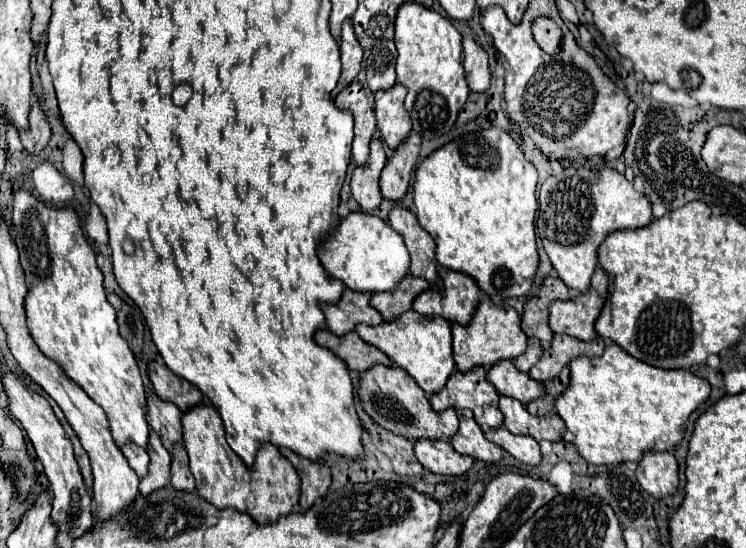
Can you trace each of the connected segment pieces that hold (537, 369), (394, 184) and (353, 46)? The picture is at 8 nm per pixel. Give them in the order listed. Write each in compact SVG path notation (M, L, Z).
M556 334L552 340L552 348L542 354L538 364L530 370L530 376L538 382L548 382L558 378L564 366L568 366L576 356L602 356L604 340L596 338L592 342L584 342L566 334Z
M410 132L410 136L394 150L394 156L386 162L386 168L380 176L380 190L386 200L400 202L406 196L412 174L418 168L420 142L422 138L416 132Z
M350 20L342 24L342 38L340 38L340 56L342 56L342 76L338 86L332 90L332 98L336 98L348 84L352 84L360 72L362 62L362 48L354 36L354 28Z

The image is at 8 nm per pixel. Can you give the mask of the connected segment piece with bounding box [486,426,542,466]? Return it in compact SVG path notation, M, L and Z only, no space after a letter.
M500 426L496 430L486 430L486 438L494 444L498 444L500 448L504 448L506 452L510 452L516 460L536 466L542 462L542 452L538 442L532 436L516 436L512 434L508 428Z

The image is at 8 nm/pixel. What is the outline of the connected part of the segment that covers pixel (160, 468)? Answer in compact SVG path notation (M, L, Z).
M154 434L150 436L148 442L148 454L150 454L150 468L148 468L148 476L144 476L140 480L140 494L142 496L150 496L152 492L164 488L170 484L170 464L172 464L172 456L170 452L162 446L160 436Z

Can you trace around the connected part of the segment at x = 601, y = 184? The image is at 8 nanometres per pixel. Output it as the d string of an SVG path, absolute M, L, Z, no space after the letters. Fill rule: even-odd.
M612 168L566 170L562 178L550 176L538 194L536 230L562 282L586 292L598 266L598 246L616 230L636 230L652 222L650 200L636 192L624 174Z

